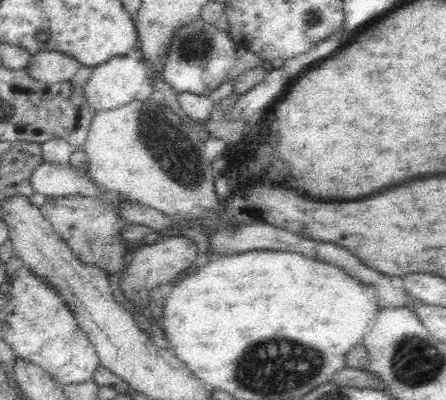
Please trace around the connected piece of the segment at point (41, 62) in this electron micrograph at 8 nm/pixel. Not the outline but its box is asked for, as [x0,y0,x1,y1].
[26,50,81,84]

